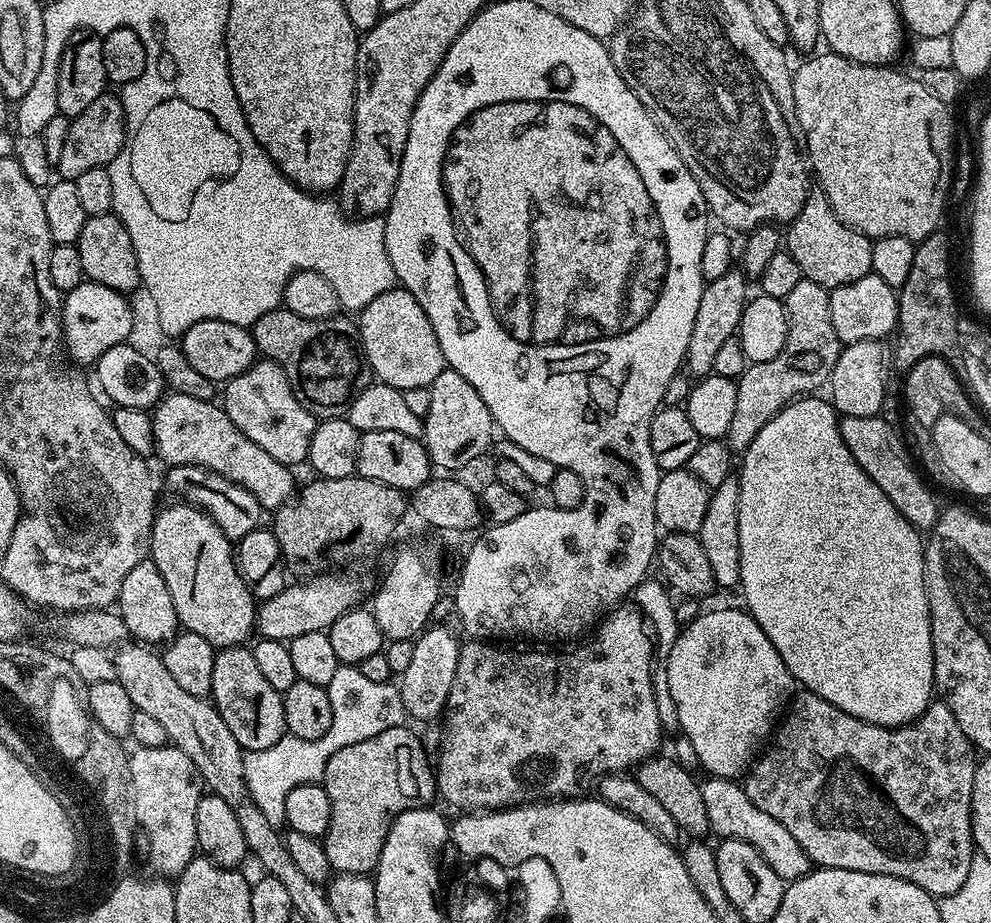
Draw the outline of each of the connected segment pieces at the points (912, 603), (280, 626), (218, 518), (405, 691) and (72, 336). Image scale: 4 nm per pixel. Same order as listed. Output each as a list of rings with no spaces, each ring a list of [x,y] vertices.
[[[816,394],[797,398],[787,404],[780,413],[750,442],[750,446],[742,453],[738,464],[740,482],[740,505],[738,506],[738,542],[742,554],[742,570],[739,587],[744,588],[746,610],[756,619],[758,626],[774,642],[774,650],[786,662],[786,670],[790,670],[793,681],[801,689],[818,694],[818,698],[826,698],[838,710],[846,710],[859,720],[877,724],[883,728],[902,728],[920,719],[920,715],[928,709],[934,700],[934,654],[932,653],[932,615],[928,605],[928,588],[924,584],[924,546],[921,533],[898,510],[894,510],[894,502],[874,486],[874,482],[854,462],[854,454],[846,450],[846,442],[842,442],[838,413],[827,399],[819,400]]]
[[[316,574],[309,584],[289,583],[274,598],[263,601],[256,610],[255,631],[266,640],[290,641],[298,634],[322,632],[328,629],[342,613],[357,603],[356,584],[333,574]]]
[[[193,464],[172,466],[167,471],[168,488],[176,495],[173,497],[195,504],[197,508],[208,513],[217,526],[223,530],[226,539],[233,542],[243,542],[246,534],[261,527],[261,506],[254,498],[254,494],[250,494],[250,490],[246,490],[241,484],[230,482],[224,476],[218,475],[217,472],[211,472]]]
[[[431,625],[414,641],[413,661],[406,671],[400,674],[398,687],[405,713],[412,719],[428,720],[439,717],[448,702],[450,686],[453,685],[460,657],[460,642],[446,628]]]
[[[85,282],[79,284],[74,290],[70,290],[62,300],[62,323],[64,325],[64,338],[62,341],[66,352],[73,356],[71,359],[77,365],[88,366],[95,365],[110,346],[118,346],[129,339],[132,332],[132,308],[128,305],[129,297],[123,292],[115,292],[101,284]]]

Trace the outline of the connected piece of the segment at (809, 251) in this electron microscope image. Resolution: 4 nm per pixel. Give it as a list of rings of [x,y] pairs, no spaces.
[[[816,190],[806,198],[806,206],[786,228],[786,251],[798,262],[803,279],[834,289],[858,282],[872,271],[872,240],[836,217],[824,193]]]

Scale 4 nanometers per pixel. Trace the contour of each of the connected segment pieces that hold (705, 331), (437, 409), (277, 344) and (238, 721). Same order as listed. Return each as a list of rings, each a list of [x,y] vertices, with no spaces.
[[[740,270],[727,272],[722,274],[722,278],[714,278],[705,283],[702,302],[698,302],[698,314],[694,318],[694,330],[690,330],[690,346],[684,355],[688,376],[699,378],[713,375],[714,358],[722,342],[737,335],[742,310],[750,299],[748,284],[749,277]]]
[[[445,367],[438,378],[430,385],[430,410],[422,417],[424,434],[422,443],[432,459],[433,469],[445,468],[445,473],[456,474],[459,468],[472,464],[492,444],[494,425],[490,410],[486,410],[486,402],[482,402],[482,394],[462,378],[453,368]]]
[[[281,306],[270,310],[270,314],[262,314],[262,318],[258,318],[258,322],[254,322],[250,329],[257,353],[263,359],[273,360],[282,369],[290,382],[290,390],[294,390],[294,398],[298,398],[298,402],[302,402],[302,406],[306,406],[306,410],[317,418],[339,417],[352,399],[374,380],[372,368],[364,359],[364,347],[360,341],[357,321],[347,320],[344,316],[347,315],[337,314],[328,320],[298,318]]]
[[[251,647],[222,648],[217,651],[210,700],[216,705],[218,714],[222,714],[222,722],[226,722],[230,734],[234,734],[234,742],[238,742],[245,752],[266,750],[287,733],[284,697],[274,690],[274,686],[270,686],[270,682],[266,682],[265,676],[258,670]]]

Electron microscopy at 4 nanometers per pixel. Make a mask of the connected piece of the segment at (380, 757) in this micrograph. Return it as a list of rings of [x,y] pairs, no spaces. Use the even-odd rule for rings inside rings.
[[[408,726],[382,730],[366,742],[354,742],[354,746],[342,746],[330,762],[326,762],[322,781],[326,794],[330,794],[330,826],[322,837],[322,845],[333,873],[358,874],[371,873],[382,854],[386,834],[392,825],[392,819],[411,808],[428,808],[431,800],[437,799],[436,772],[428,765],[428,756],[424,753],[424,744],[408,729]]]

